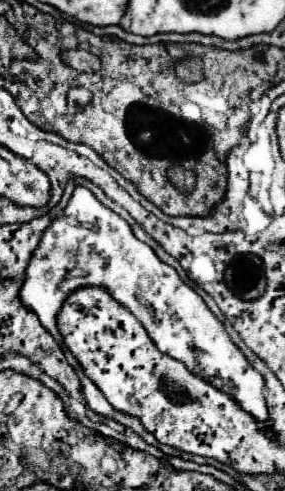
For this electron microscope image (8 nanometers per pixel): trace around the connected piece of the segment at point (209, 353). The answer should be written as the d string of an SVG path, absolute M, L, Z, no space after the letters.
M75 185L63 215L53 219L43 231L43 237L29 259L19 291L21 303L39 317L41 325L59 345L61 335L57 331L57 309L61 309L65 293L71 293L81 285L105 287L115 301L125 305L141 321L157 349L181 361L197 377L233 395L233 399L241 403L241 407L257 421L269 421L263 395L265 381L261 373L249 365L205 301L177 275L171 265L163 263L149 245L133 235L125 219L105 207L87 187Z

